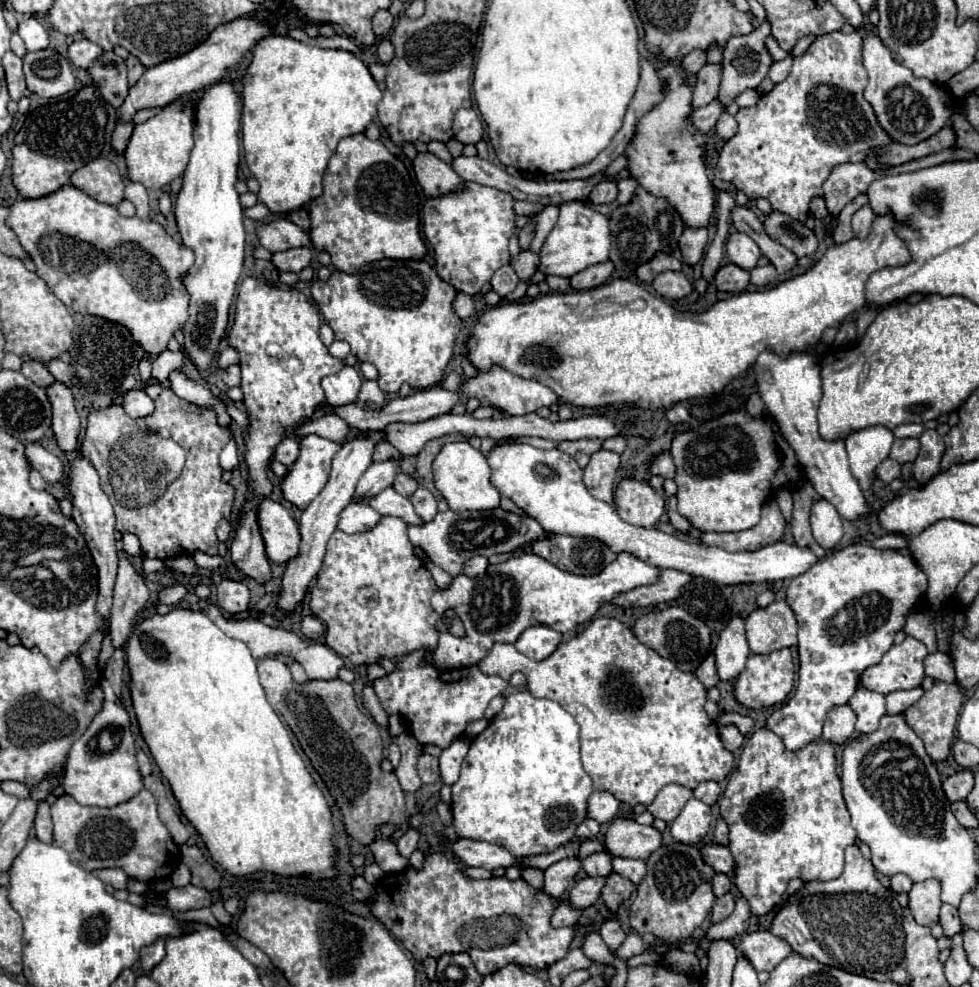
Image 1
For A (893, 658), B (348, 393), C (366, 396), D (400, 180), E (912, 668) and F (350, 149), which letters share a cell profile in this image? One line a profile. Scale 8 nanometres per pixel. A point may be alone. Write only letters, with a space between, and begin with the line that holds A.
A E
B
C
D F

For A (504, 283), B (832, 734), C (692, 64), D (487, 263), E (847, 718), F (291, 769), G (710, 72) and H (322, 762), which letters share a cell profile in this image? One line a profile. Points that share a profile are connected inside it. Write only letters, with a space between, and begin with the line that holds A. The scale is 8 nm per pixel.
A
B E
C
D
F
G
H

